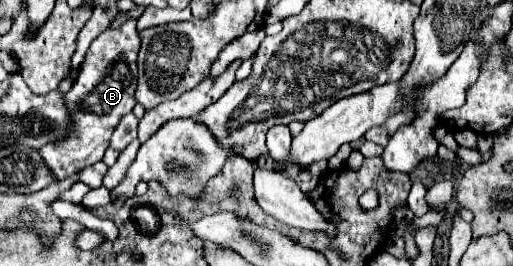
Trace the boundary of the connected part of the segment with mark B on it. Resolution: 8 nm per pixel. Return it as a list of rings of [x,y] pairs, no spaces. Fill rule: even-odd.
[[[129,18],[119,28],[107,28],[89,46],[81,74],[73,88],[65,94],[67,108],[73,118],[75,134],[71,138],[47,144],[39,150],[45,164],[57,176],[57,180],[69,178],[71,174],[99,162],[109,148],[109,140],[119,120],[133,110],[137,104],[137,50],[141,46],[139,34],[135,30],[135,18]]]

